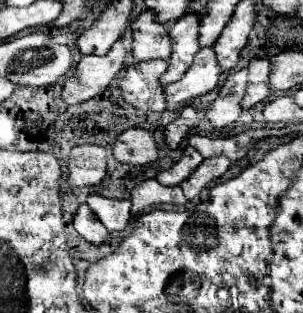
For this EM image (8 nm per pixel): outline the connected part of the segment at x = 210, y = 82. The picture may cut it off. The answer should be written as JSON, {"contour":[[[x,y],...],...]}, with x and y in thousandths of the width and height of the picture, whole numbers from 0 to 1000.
{"contour":[[[663,153],[644,173],[637,204],[604,236],[604,249],[591,262],[538,275],[551,351],[564,351],[564,339],[578,345],[584,332],[624,326],[637,313],[657,313],[696,294],[723,262],[723,236],[729,236],[729,217],[716,211],[716,179],[703,153]]]}

